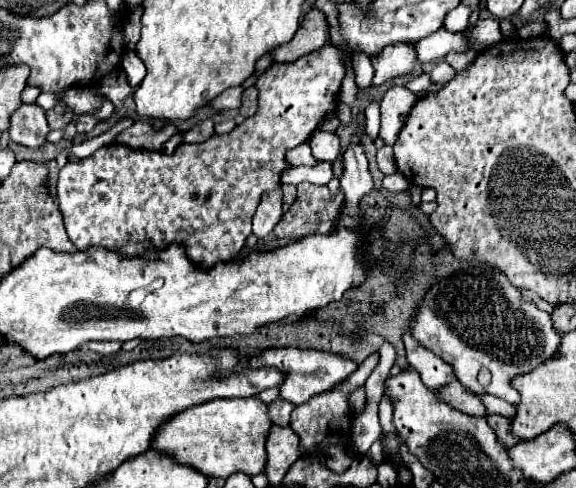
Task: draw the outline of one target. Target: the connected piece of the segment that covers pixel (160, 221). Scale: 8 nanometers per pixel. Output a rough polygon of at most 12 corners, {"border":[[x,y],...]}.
{"border":[[332,43],[256,81],[258,111],[174,155],[66,163],[68,237],[232,261],[286,151],[336,109]]}

